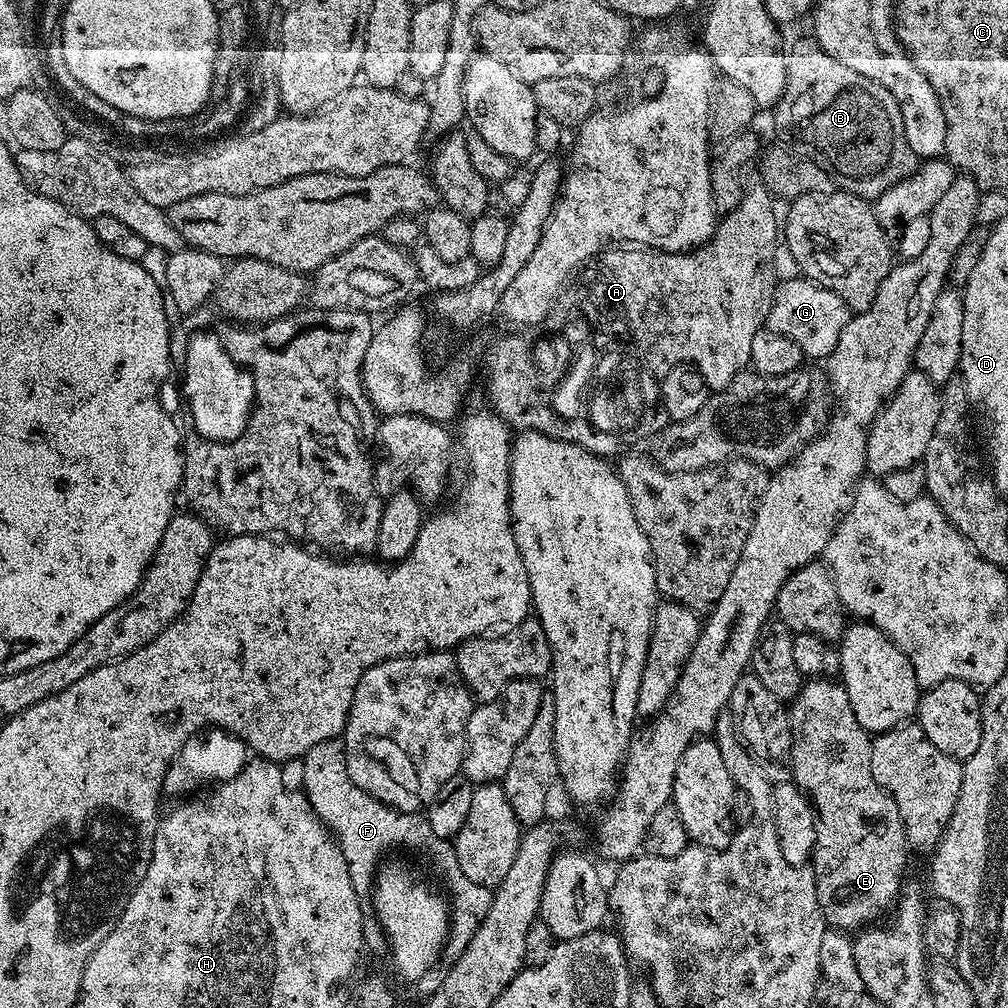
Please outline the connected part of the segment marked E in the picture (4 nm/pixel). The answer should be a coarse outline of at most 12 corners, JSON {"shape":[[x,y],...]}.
{"shape":[[843,683],[790,701],[829,929],[875,925],[910,855]]}

